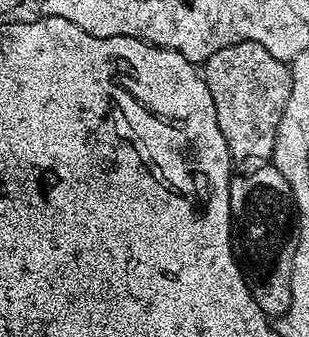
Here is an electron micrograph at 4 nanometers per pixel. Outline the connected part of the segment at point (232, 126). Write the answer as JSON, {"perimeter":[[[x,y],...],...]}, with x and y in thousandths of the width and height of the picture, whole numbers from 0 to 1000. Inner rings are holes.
{"perimeter":[[[790,122],[748,139],[722,139],[722,151],[696,151],[683,175],[657,184],[657,226],[670,246],[670,270],[683,270],[683,294],[696,294],[696,341],[709,353],[709,389],[722,389],[722,412],[735,412],[741,463],[757,481],[819,478],[806,484],[858,484],[880,469],[890,448],[890,401],[903,377],[903,353],[916,353],[916,329],[929,318],[929,294],[942,294],[948,223],[926,184],[896,193],[896,217],[883,217],[880,181],[845,169],[838,128]]]}

